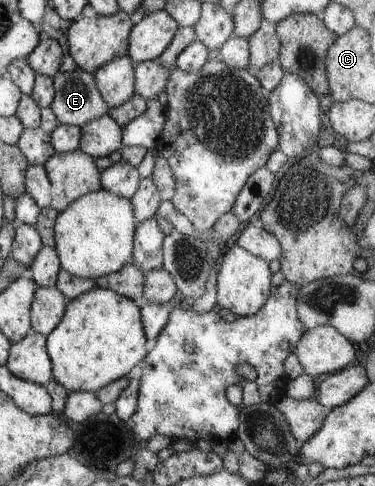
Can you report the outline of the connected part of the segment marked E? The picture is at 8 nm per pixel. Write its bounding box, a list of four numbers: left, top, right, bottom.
[50,67,110,128]

